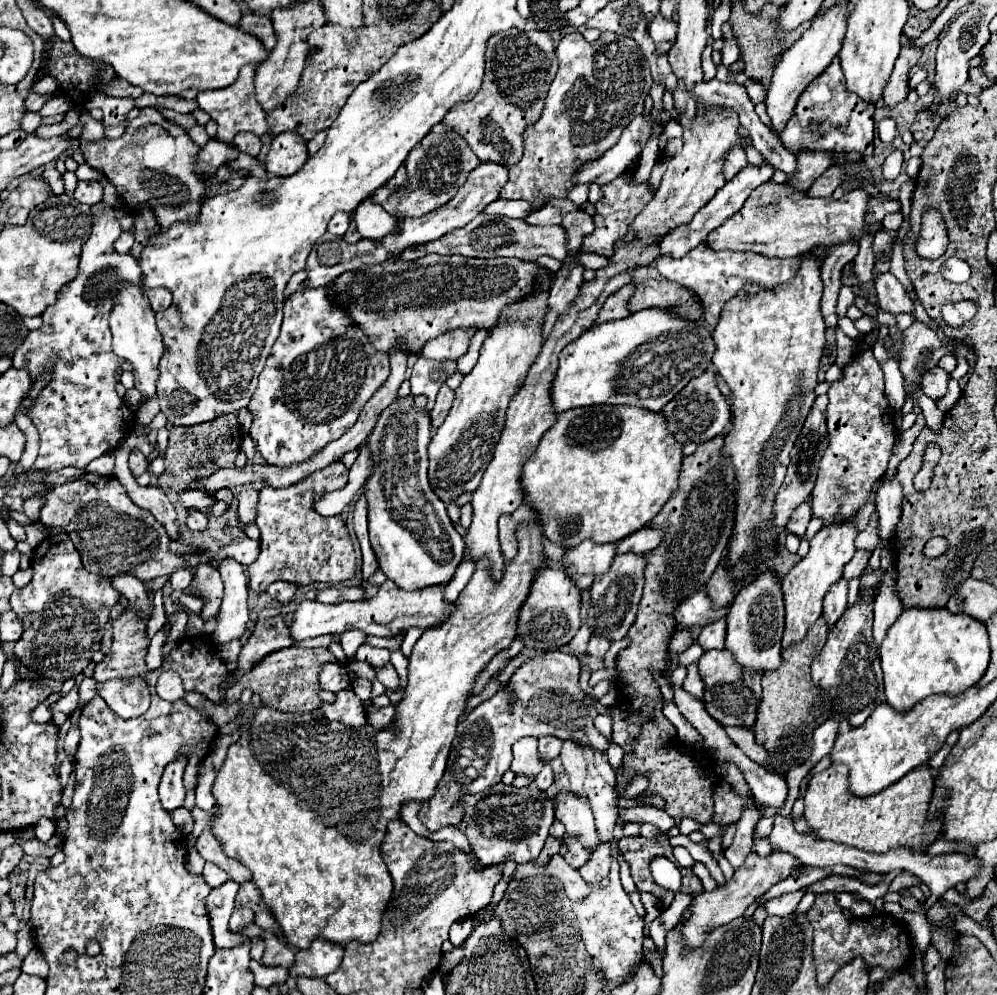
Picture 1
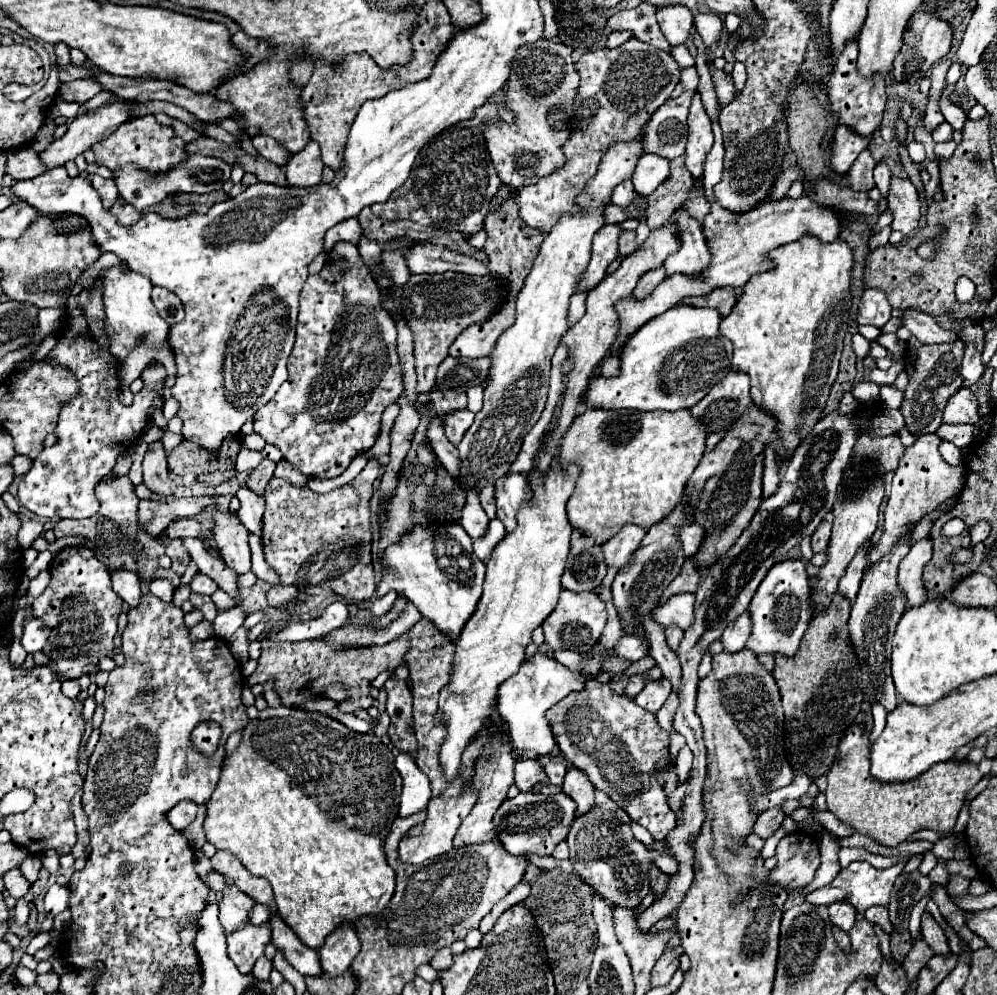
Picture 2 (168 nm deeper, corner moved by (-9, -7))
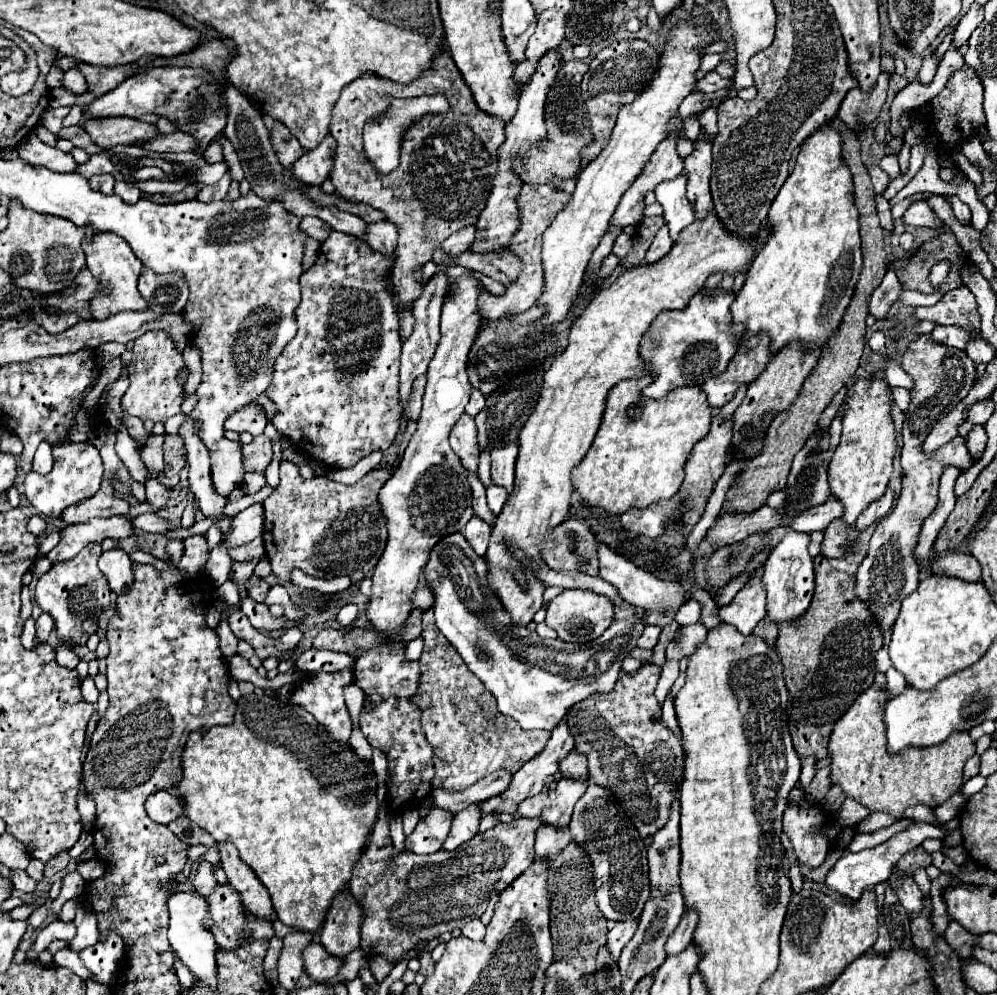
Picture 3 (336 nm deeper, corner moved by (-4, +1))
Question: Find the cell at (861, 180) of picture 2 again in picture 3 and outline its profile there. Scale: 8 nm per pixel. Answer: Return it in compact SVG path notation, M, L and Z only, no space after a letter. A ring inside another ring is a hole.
M876 164L868 166L868 174L870 174L870 178L872 178L874 192L876 192L876 194L882 194L882 192L886 190L886 186L890 184L890 178L888 178L888 174L886 174L886 172L882 172L882 170L880 170Z

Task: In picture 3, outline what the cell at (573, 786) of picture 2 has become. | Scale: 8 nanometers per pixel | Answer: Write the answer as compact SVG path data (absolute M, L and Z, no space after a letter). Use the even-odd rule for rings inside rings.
M572 750L562 762L560 762L560 774L578 782L586 782L588 780L588 766L586 766L586 758L584 754Z

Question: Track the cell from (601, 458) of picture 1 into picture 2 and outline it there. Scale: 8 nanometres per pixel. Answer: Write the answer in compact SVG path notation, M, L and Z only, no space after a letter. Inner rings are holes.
M589 408L573 420L563 436L561 462L575 462L581 466L581 476L577 480L575 492L567 502L567 514L571 526L581 530L581 534L595 538L605 544L613 534L617 534L625 524L637 524L651 528L661 522L683 498L685 482L697 468L705 452L707 430L701 420L693 418L689 410L679 412L643 412L643 410L605 410Z

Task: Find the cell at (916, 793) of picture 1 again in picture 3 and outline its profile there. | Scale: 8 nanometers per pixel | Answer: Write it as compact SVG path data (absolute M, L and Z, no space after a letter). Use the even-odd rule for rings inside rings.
M872 686L864 694L860 694L860 698L836 722L836 726L830 734L830 744L828 744L830 782L834 786L840 786L846 796L854 798L858 804L862 804L870 812L886 812L886 814L894 816L896 820L900 820L904 810L910 806L924 804L924 806L936 808L936 806L944 804L954 792L958 792L962 786L962 768L964 768L966 760L976 754L976 746L966 732L954 732L940 746L924 748L924 750L904 750L904 754L896 754L896 758L892 758L892 754L888 754L888 750L886 750L884 722L882 722L886 702L888 702L888 698L886 698L884 688Z

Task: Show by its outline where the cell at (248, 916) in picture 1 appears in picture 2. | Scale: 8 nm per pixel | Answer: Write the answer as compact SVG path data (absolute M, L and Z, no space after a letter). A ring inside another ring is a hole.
M229 886L219 900L219 920L221 920L225 933L233 932L243 922L247 922L249 920L249 910L255 904L257 902L253 898L249 898L241 890L237 890L235 886Z

